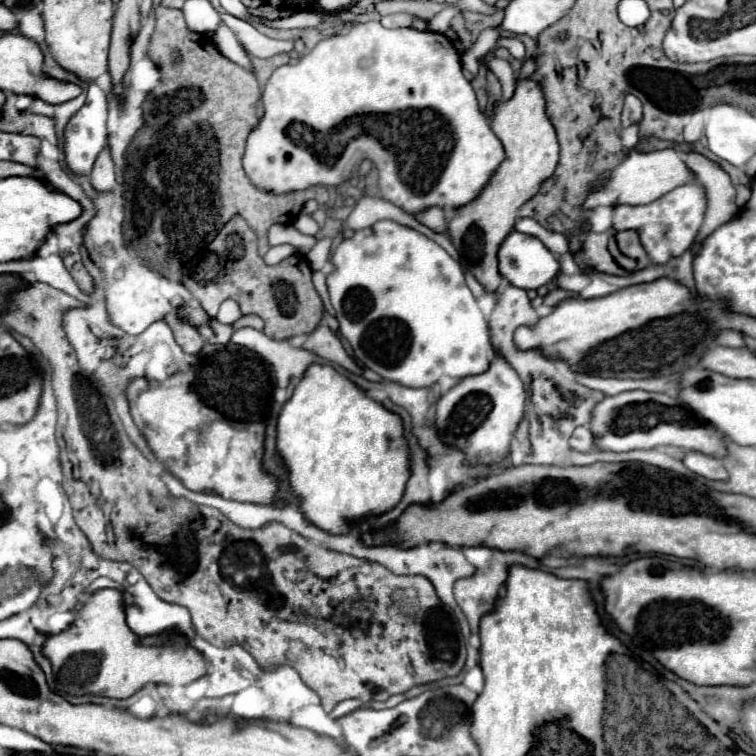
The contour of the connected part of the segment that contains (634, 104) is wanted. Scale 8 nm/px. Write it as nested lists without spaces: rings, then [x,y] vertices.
[[[628,94],[626,102],[624,102],[624,110],[622,110],[622,126],[628,128],[632,124],[640,124],[642,122],[642,104],[636,96]]]

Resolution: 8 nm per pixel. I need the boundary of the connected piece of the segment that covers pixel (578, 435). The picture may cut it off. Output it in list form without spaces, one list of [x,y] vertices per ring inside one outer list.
[[[578,426],[574,434],[570,436],[570,446],[580,452],[590,452],[594,450],[594,438],[590,438],[590,428],[588,426]]]

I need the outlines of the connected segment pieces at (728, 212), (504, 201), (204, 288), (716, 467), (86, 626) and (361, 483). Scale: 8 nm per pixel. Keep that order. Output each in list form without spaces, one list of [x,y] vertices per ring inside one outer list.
[[[688,152],[682,156],[688,170],[694,174],[694,180],[706,190],[706,216],[704,224],[698,230],[698,236],[692,246],[692,254],[696,256],[702,242],[722,224],[730,222],[738,214],[738,206],[734,202],[736,190],[730,182],[730,176],[714,162],[704,158],[702,154]]]
[[[530,78],[518,82],[514,98],[498,106],[492,118],[492,132],[502,142],[506,158],[482,194],[454,212],[446,230],[460,254],[460,262],[490,294],[494,294],[502,284],[502,276],[498,272],[500,244],[514,230],[520,206],[540,190],[542,182],[550,178],[558,164],[556,132],[546,116],[546,102],[536,82]]]
[[[232,218],[220,230],[220,234],[208,246],[202,272],[186,274],[184,284],[198,296],[210,316],[216,314],[220,300],[224,302],[226,298],[234,298],[240,304],[242,314],[258,314],[266,322],[264,332],[274,340],[310,334],[322,320],[322,300],[314,290],[308,260],[302,254],[294,254],[276,266],[264,264],[256,250],[256,236],[244,218]]]
[[[688,452],[684,458],[684,466],[694,474],[708,478],[708,480],[728,480],[728,472],[718,458],[700,452]]]
[[[96,590],[80,604],[74,622],[60,634],[48,636],[42,654],[52,664],[56,692],[70,696],[96,694],[108,698],[128,698],[146,684],[188,684],[206,674],[206,660],[198,650],[176,642],[168,646],[144,646],[126,630],[122,614],[122,594],[118,590]]]
[[[312,364],[292,398],[284,404],[276,424],[276,450],[288,470],[290,492],[298,498],[298,510],[316,528],[328,534],[348,534],[360,518],[380,516],[392,510],[408,482],[408,444],[402,434],[402,420],[382,404],[370,400],[362,388],[338,374],[332,366]]]

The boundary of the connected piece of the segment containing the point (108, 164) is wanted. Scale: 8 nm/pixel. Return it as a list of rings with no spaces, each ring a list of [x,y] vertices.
[[[108,148],[98,156],[98,162],[94,164],[94,170],[90,174],[90,182],[96,192],[114,192],[116,190],[116,178],[114,178],[114,162],[108,154]]]

